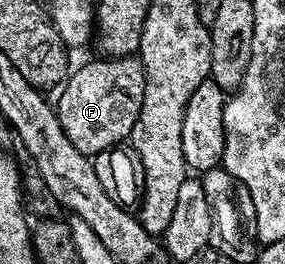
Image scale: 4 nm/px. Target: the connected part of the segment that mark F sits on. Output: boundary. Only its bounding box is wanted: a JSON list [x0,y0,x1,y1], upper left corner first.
[55,57,144,156]

